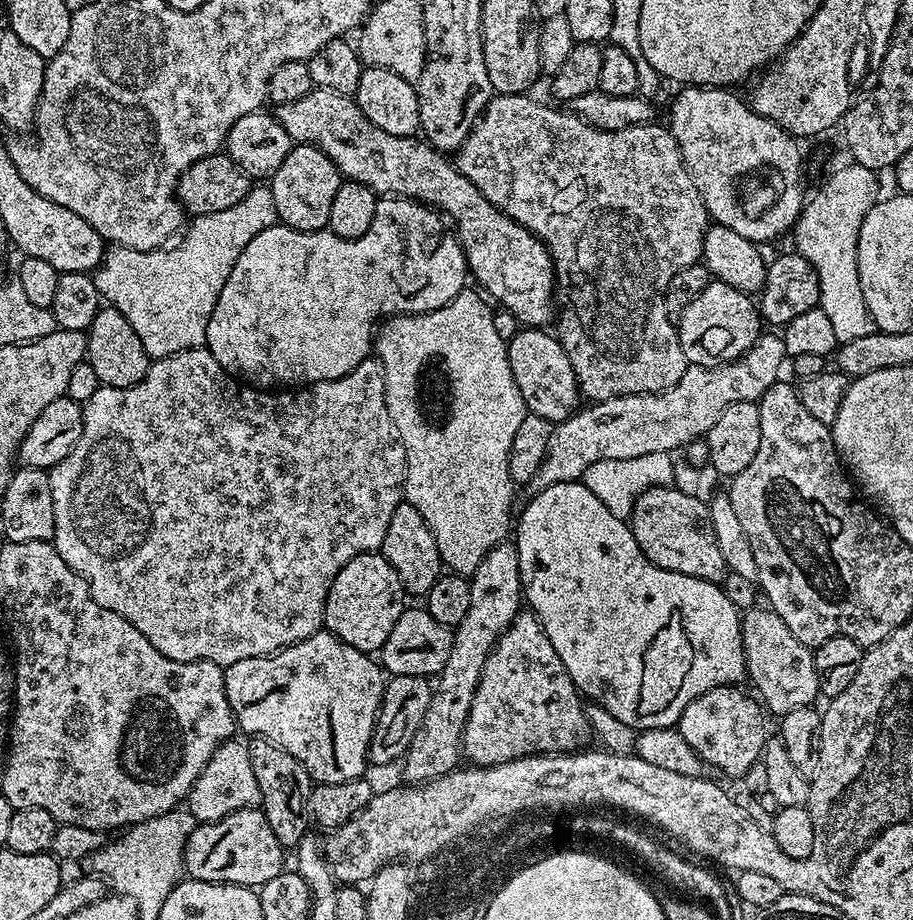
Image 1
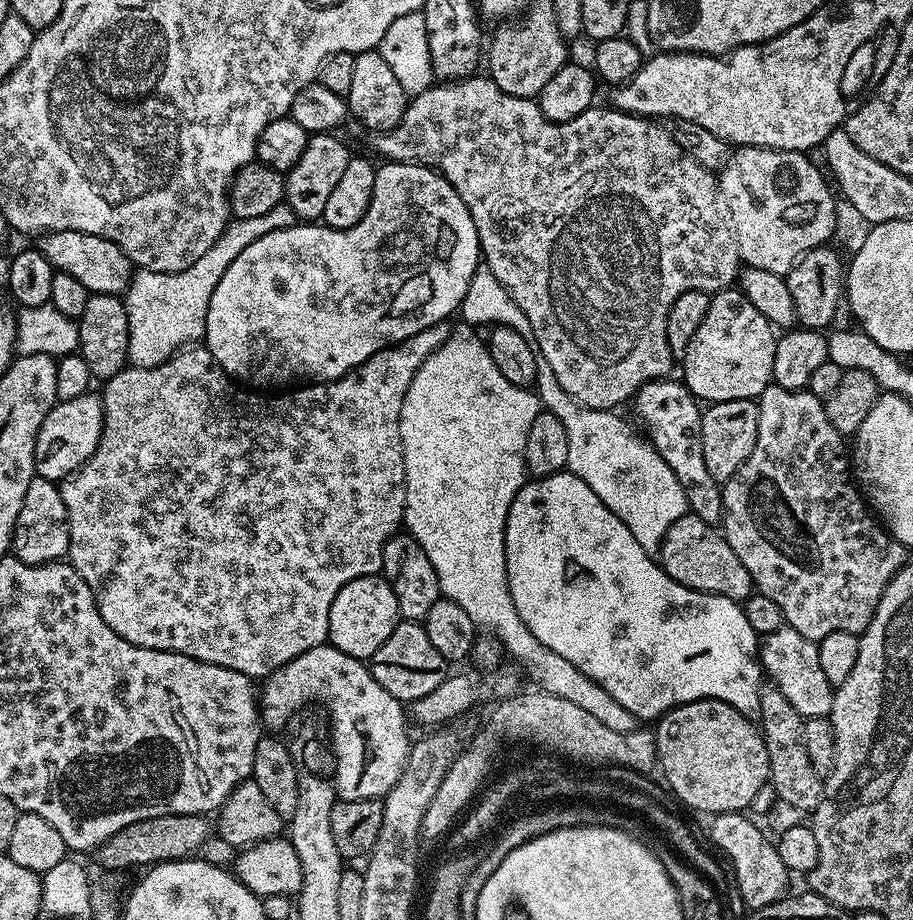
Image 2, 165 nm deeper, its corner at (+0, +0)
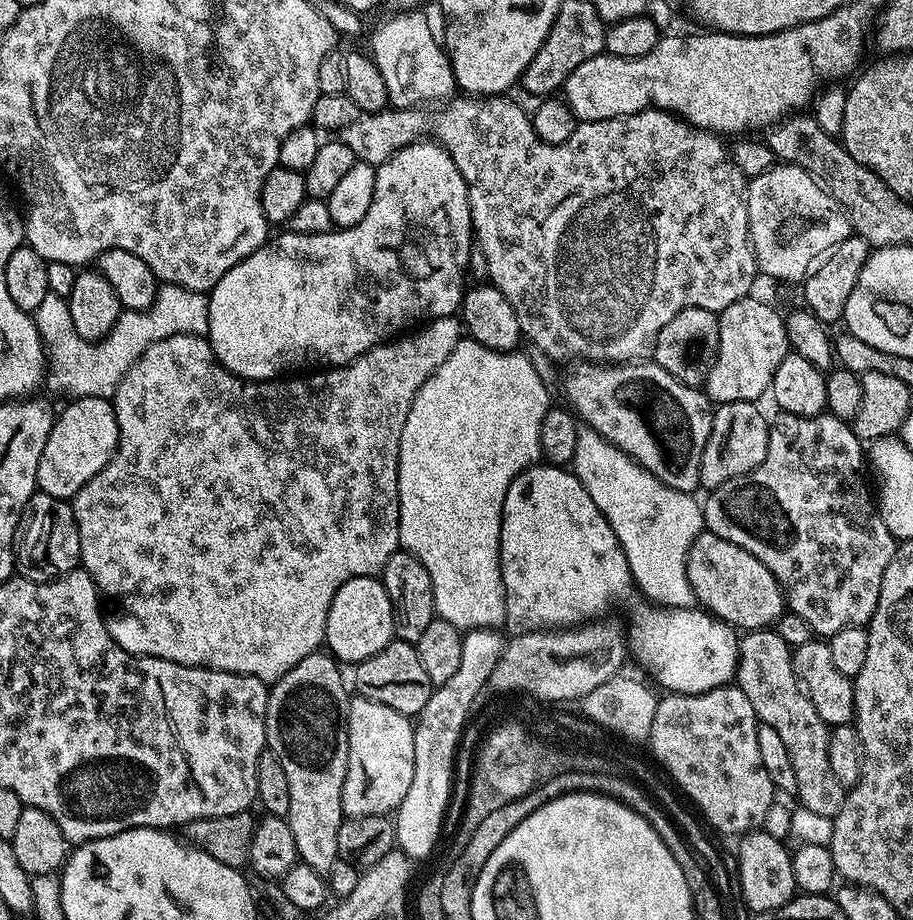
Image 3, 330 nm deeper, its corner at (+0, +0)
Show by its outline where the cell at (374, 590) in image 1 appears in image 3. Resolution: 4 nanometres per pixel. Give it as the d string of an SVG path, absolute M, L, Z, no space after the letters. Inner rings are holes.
M374 576L350 578L334 594L334 602L330 602L330 614L326 614L326 648L335 656L341 665L355 666L366 658L378 654L394 639L396 616L392 607L392 599L383 583Z

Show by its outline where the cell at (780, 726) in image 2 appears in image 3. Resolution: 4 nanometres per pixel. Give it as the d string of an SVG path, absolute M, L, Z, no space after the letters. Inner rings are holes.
M752 630L738 640L740 657L736 663L735 687L750 698L757 721L770 726L782 738L797 778L795 795L806 810L831 818L844 805L846 789L834 778L830 768L828 734L830 725L818 714L814 702L794 674L792 649L775 630Z

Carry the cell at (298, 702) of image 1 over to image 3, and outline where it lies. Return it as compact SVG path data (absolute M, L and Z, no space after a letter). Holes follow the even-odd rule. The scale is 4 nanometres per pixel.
M357 695L348 710L348 769L342 786L345 817L388 816L399 808L414 778L413 721L382 702Z

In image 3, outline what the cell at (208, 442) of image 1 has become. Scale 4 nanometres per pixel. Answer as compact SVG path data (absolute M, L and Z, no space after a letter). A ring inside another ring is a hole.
M453 314L440 316L434 321L429 321L416 331L418 331L417 334L412 332L371 348L365 355L353 360L349 365L327 369L325 371L327 373L320 375L316 380L296 380L300 378L277 378L267 382L241 380L240 377L235 376L230 370L226 370L220 365L220 359L214 354L212 345L203 336L171 336L165 340L160 340L144 351L138 358L138 362L134 362L134 366L130 366L128 372L123 373L114 393L116 421L120 431L120 447L112 455L112 461L94 478L90 478L90 482L86 482L86 486L71 501L72 512L76 515L76 525L80 531L80 562L83 571L89 572L92 581L107 599L109 596L112 600L120 600L120 608L114 609L112 616L110 612L107 622L114 642L118 642L118 646L122 646L122 650L126 650L134 656L153 656L163 660L173 660L191 668L217 668L219 672L236 672L239 676L253 676L265 682L275 682L281 680L290 670L294 670L294 666L298 666L298 662L302 662L302 658L306 658L311 652L317 651L325 643L326 614L330 614L330 602L334 602L334 594L338 594L340 587L346 582L350 582L350 578L358 578L359 576L379 577L383 573L388 559L401 547L398 458L400 457L400 443L402 442L402 426L406 426L406 414L410 414L410 406L414 402L418 390L422 390L426 380L432 376L433 370L442 365L453 352L454 346L462 339L464 327L461 319Z

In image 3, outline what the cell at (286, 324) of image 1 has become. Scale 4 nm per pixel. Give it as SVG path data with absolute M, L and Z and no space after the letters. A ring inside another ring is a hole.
M425 138L415 144L405 144L397 147L393 152L396 153L376 169L374 202L370 202L370 210L366 210L366 218L362 218L360 224L322 234L302 234L284 230L281 236L273 235L267 244L263 244L261 248L254 250L254 254L250 254L242 262L234 265L212 287L208 296L209 322L206 339L212 345L216 357L220 359L220 365L226 370L230 370L241 380L267 382L283 377L285 374L299 373L296 372L299 368L308 368L311 364L349 365L371 348L399 337L405 330L412 328L411 324L416 326L421 322L434 321L440 316L453 315L461 307L466 291L464 274L466 276L469 271L469 256L474 247L474 229L466 182L462 174L458 174L458 166L454 166L454 158L450 158L448 151L431 139Z

